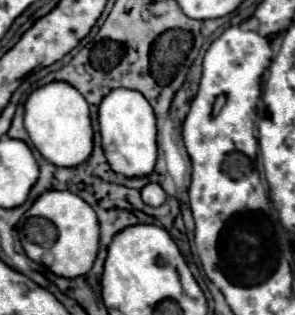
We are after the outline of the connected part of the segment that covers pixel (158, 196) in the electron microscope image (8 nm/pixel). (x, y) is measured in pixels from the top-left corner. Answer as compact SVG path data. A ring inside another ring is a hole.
M157 183L145 185L145 187L141 189L141 197L143 197L143 201L145 201L147 205L151 205L151 207L159 207L159 205L163 205L165 199L167 199L165 191L163 191Z

